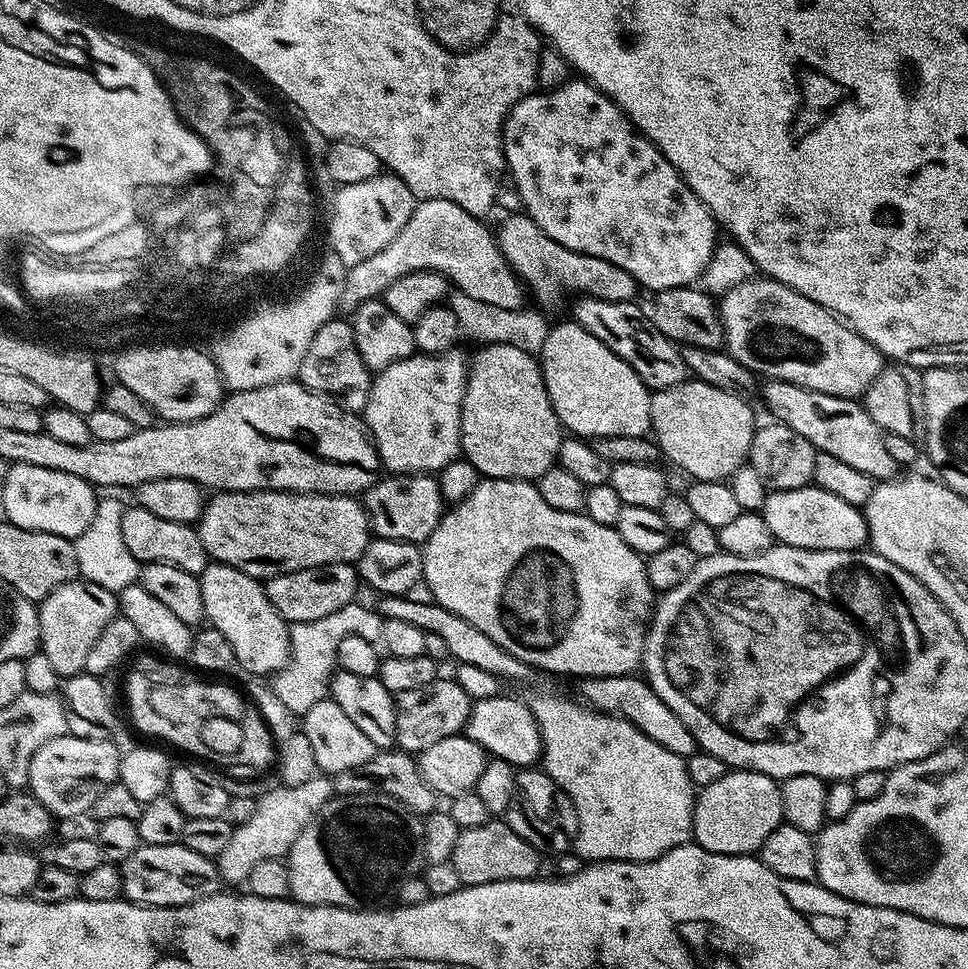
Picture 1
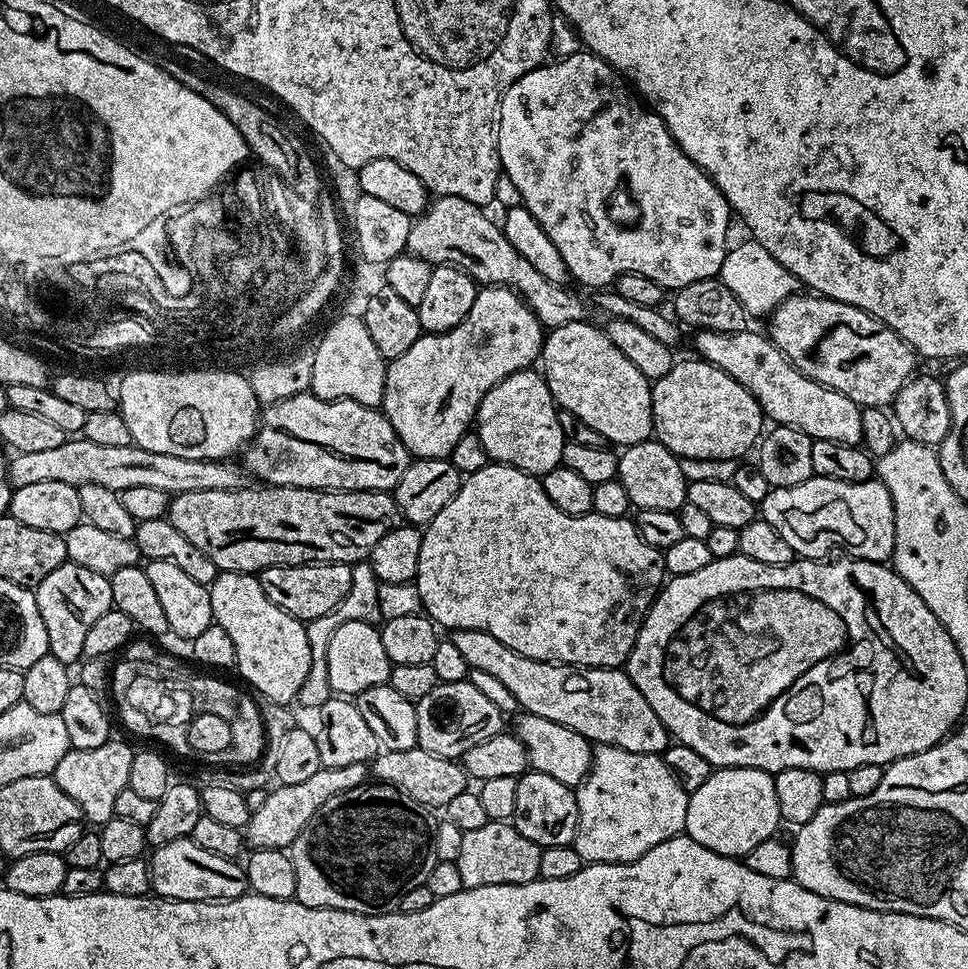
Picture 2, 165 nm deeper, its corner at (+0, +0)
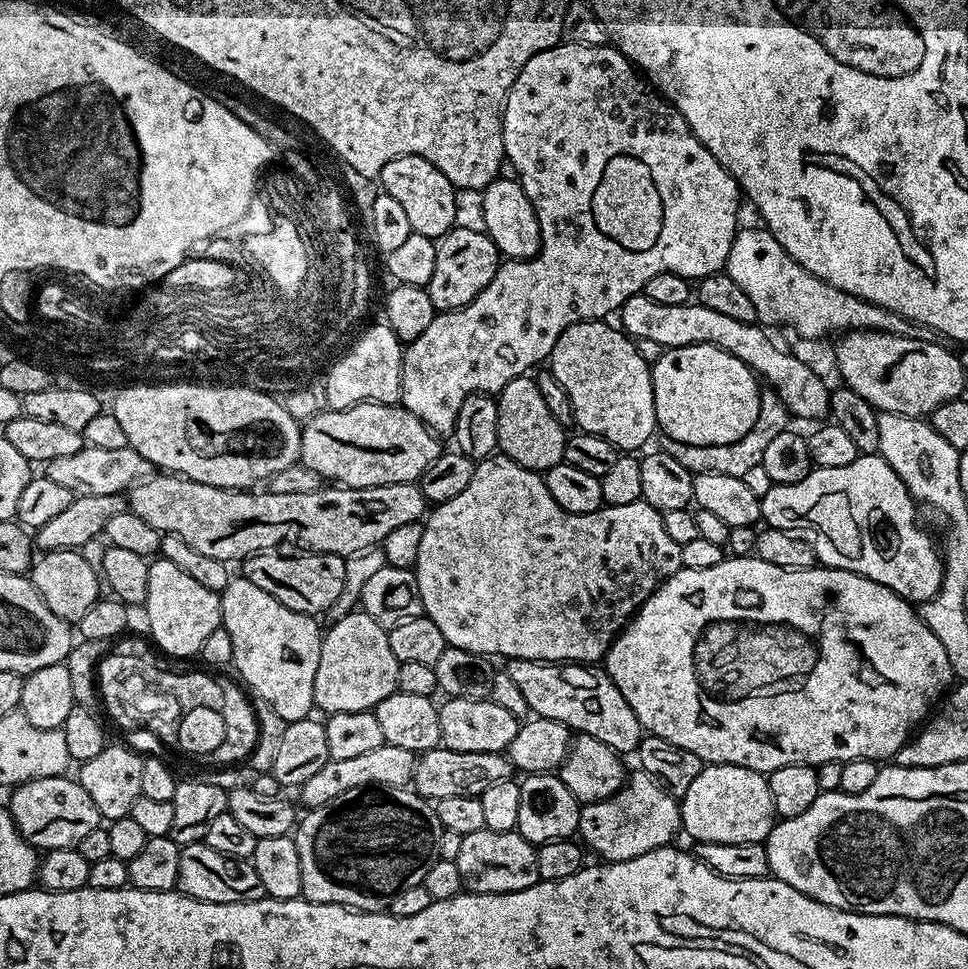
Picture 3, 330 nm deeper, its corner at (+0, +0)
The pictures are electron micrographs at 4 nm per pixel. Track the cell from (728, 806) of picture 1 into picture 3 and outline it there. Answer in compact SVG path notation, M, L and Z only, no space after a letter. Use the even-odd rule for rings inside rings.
M710 764L694 778L690 790L679 801L680 823L683 831L693 836L693 841L706 842L754 842L767 841L777 819L774 802L770 798L768 777L733 764Z

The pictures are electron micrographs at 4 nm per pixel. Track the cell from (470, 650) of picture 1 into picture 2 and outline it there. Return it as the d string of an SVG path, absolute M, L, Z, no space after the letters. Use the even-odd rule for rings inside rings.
M457 628L450 638L454 646L458 646L462 658L466 658L469 669L482 670L498 678L498 682L503 682L506 690L514 694L517 705L524 712L570 726L570 730L582 734L596 746L613 744L622 750L655 756L663 754L669 746L670 737L666 726L662 726L662 718L658 718L650 702L642 698L642 690L634 686L627 671L620 668L581 668L526 658L498 642L494 634L486 634L482 630Z

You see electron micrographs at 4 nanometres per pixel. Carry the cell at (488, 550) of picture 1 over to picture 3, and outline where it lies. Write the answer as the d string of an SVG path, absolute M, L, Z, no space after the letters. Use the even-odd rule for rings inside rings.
M493 454L487 460L481 460L474 470L474 478L470 478L466 490L450 498L446 502L435 505L427 513L423 521L424 533L422 543L418 545L416 559L416 581L418 594L422 598L423 615L428 616L442 630L442 638L449 648L470 650L479 656L497 658L504 656L508 660L542 660L545 662L579 662L585 666L595 665L603 661L616 637L624 631L633 616L652 593L664 583L668 577L680 571L682 567L682 550L680 544L666 534L664 517L657 508L650 506L643 498L630 502L626 506L607 506L590 514L570 514L550 498L550 490L546 490L543 475L523 468L509 456Z

